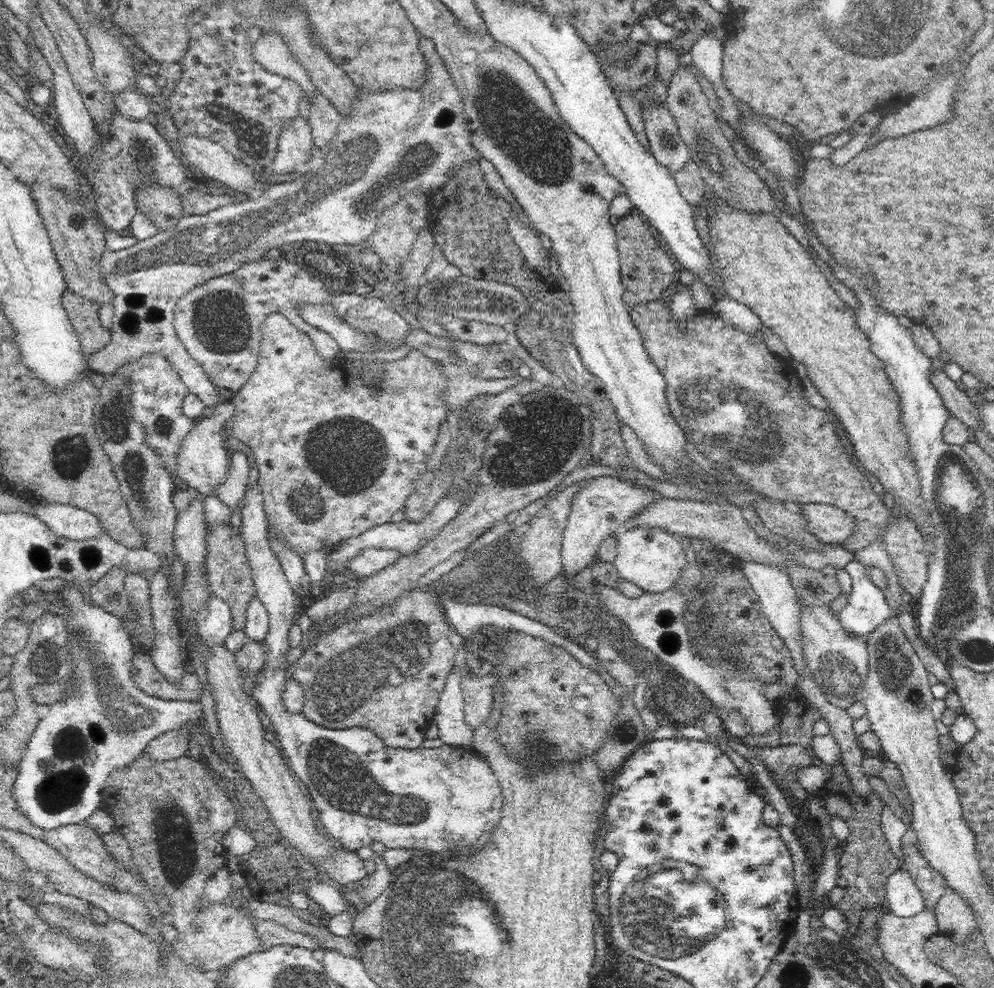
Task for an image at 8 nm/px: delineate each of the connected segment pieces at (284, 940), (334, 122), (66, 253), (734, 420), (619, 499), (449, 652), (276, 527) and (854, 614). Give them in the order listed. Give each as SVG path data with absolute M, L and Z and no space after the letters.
M252 917L260 945L264 949L270 949L272 946L288 944L296 947L303 947L312 949L314 952L319 953L322 951L322 946L318 946L317 940L313 936L304 936L301 932L292 932L292 930L278 924L274 921L267 921Z
M320 92L312 98L309 125L316 149L323 147L338 134L341 114L334 104Z
M52 180L34 181L29 187L60 263L68 291L96 301L100 306L112 302L114 293L100 271L100 260L106 248L104 227L98 225L92 212L77 198L64 193L60 187L52 183Z
M659 298L638 302L634 304L634 310L629 312L634 325L642 333L644 347L652 357L652 363L664 375L670 412L686 433L686 438L696 444L696 449L715 467L732 469L746 489L756 494L801 504L828 503L844 509L854 517L856 530L843 546L855 553L881 536L905 596L917 603L928 581L930 556L919 525L899 509L886 509L882 499L870 486L868 477L852 465L850 456L834 431L831 412L816 409L806 401L802 380L790 361L771 352L762 334L742 332L734 324L714 318L707 309L697 309L684 330L677 328L677 319L664 303L660 303Z
M599 476L580 481L580 490L572 500L572 508L563 530L562 575L578 575L583 568L590 566L593 557L598 556L602 540L606 540L610 534L615 535L629 523L630 518L662 497L654 489L622 478Z
M419 587L400 596L394 604L382 607L372 615L347 621L330 632L320 632L318 642L293 665L292 677L304 689L306 697L301 713L306 719L340 730L369 728L392 748L417 749L433 722L447 674L464 638L449 624L441 599L427 588Z
M272 312L261 324L261 341L257 354L257 366L246 384L231 398L235 415L225 425L224 430L229 430L229 436L246 444L252 450L255 468L258 469L259 478L257 485L261 490L264 512L269 526L269 532L277 532L287 542L287 546L300 556L311 551L327 552L336 547L342 540L360 536L362 532L380 524L388 523L398 518L398 510L402 510L408 495L413 492L415 482L427 474L426 458L432 454L438 438L440 424L447 418L450 411L449 400L444 397L447 390L445 378L436 367L436 361L426 357L417 350L412 350L411 355L398 360L378 363L378 374L370 384L371 388L364 386L364 381L359 375L359 365L346 360L345 367L338 363L338 357L326 359L316 353L311 338L298 330L288 319L279 312Z
M852 560L845 570L852 577L852 594L839 613L840 625L846 632L865 637L894 616L893 611L883 590L872 583L868 566Z

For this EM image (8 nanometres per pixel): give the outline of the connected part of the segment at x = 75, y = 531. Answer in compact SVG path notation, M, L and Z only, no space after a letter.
M35 504L36 516L54 532L68 540L98 538L106 530L95 514L72 504Z

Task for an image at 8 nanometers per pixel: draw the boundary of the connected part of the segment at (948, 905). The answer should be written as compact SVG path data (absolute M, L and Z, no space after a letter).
M946 886L946 892L938 900L934 912L937 932L952 935L956 943L966 943L968 936L978 931L972 909L949 886Z

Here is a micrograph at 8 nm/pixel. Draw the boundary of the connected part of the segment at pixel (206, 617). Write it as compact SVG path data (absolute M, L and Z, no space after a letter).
M211 594L207 604L204 603L196 614L196 625L203 644L208 648L224 645L233 631L232 611L224 600Z

